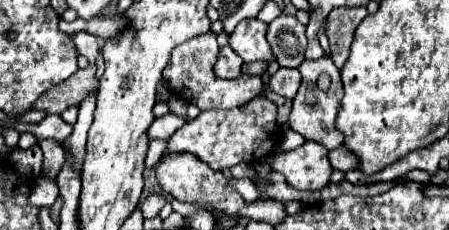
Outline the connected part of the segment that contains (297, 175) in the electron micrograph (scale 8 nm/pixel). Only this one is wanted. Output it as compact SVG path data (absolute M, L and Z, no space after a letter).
M307 141L299 149L275 155L273 169L283 173L289 187L297 191L323 189L329 183L329 175L333 171L327 159L327 149L315 141Z

